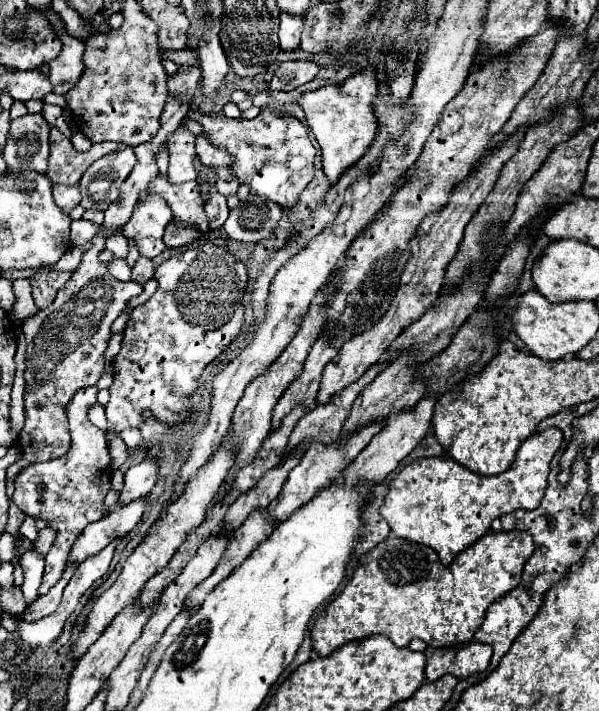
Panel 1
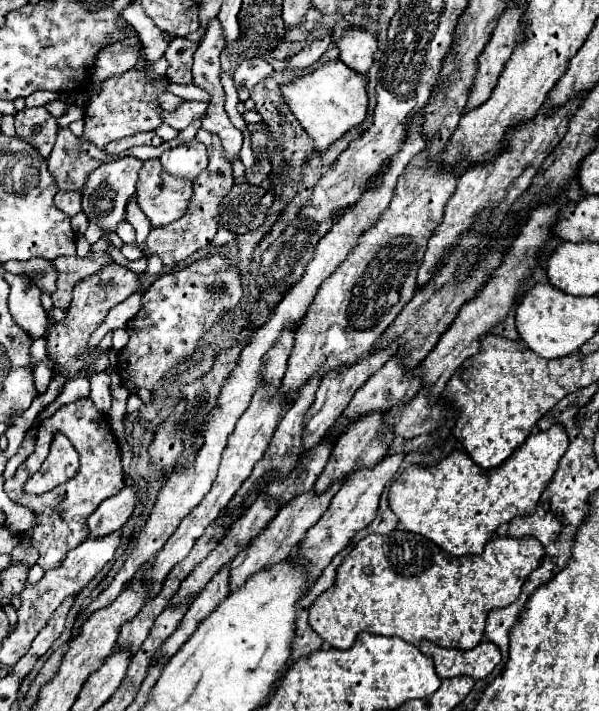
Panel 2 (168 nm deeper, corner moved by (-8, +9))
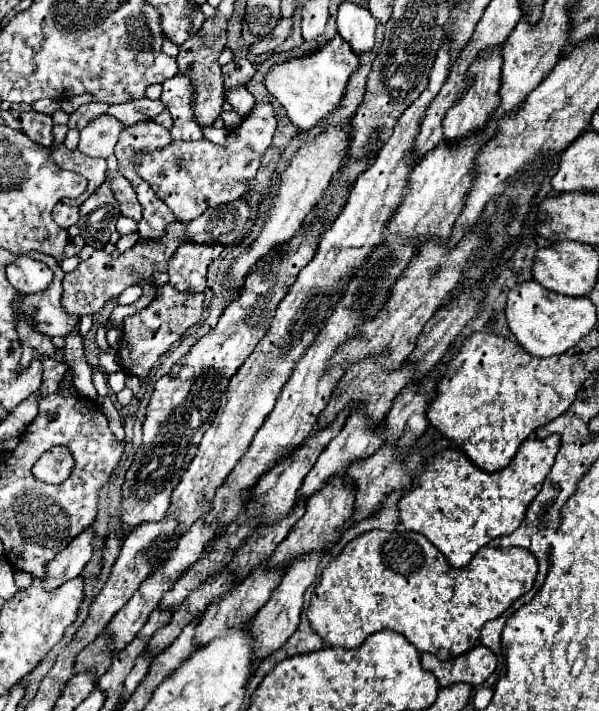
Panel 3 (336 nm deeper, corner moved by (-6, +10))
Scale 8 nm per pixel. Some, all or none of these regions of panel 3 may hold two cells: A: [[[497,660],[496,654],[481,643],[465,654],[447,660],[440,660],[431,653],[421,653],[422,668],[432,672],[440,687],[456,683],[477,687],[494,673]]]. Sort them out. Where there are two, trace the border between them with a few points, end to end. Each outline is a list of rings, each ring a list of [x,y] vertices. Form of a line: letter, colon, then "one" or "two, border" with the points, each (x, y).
A: one

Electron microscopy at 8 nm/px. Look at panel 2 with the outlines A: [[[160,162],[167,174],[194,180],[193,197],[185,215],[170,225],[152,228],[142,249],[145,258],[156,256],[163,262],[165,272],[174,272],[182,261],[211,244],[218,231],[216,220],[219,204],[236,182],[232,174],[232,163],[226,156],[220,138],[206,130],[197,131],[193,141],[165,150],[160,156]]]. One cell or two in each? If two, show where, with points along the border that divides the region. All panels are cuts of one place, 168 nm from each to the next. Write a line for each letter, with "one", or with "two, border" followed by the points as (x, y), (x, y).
A: two, border (195, 139), (206, 149), (207, 163), (194, 180)

